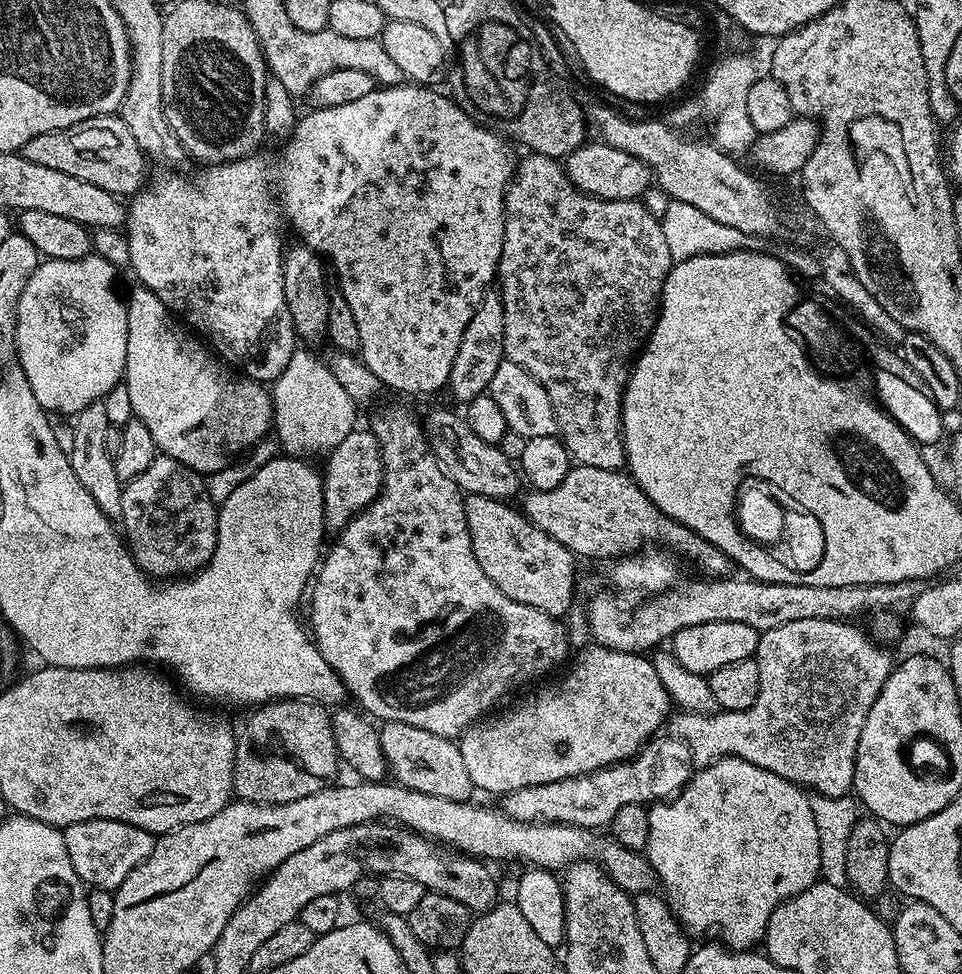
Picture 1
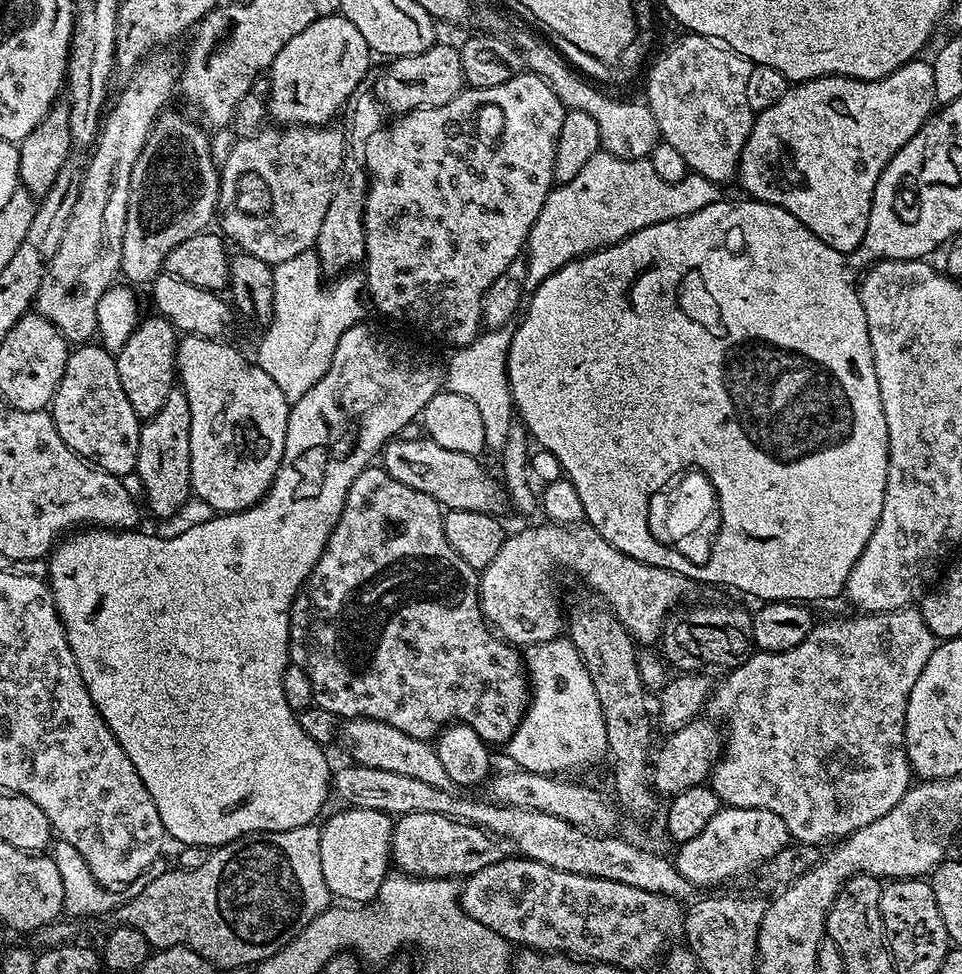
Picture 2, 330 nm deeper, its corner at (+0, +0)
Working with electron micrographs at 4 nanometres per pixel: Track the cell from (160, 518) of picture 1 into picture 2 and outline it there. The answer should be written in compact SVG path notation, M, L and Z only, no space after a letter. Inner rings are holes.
M173 390L162 410L143 421L135 475L140 476L148 508L156 516L172 516L192 492L190 478L190 406L183 390Z

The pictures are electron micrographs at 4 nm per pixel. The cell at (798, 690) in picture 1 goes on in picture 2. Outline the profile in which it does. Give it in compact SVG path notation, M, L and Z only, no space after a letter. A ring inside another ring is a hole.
M909 606L893 612L875 614L856 614L853 620L832 620L829 624L817 623L790 650L781 652L757 651L746 663L731 669L721 684L713 687L708 697L706 712L713 721L722 725L726 735L722 740L720 759L712 769L710 787L720 799L721 805L730 808L761 808L770 810L786 822L786 830L793 841L804 846L821 846L827 840L839 842L862 826L870 826L882 814L890 814L894 806L905 794L914 780L914 773L908 764L908 755L904 745L904 723L906 722L906 706L910 698L910 690L914 690L914 682L918 682L918 674L922 674L922 666L930 662L930 654L936 648L938 637L926 626L919 607Z

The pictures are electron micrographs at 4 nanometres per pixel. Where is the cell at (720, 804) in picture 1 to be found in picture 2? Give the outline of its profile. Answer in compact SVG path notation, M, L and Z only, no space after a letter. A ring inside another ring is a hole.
M724 806L718 814L714 814L714 818L710 818L706 830L702 830L698 838L690 838L690 842L675 849L677 852L676 856L674 855L674 863L682 878L696 885L697 889L708 890L704 888L738 875L743 868L748 868L751 864L767 862L771 856L789 847L789 844L786 822L782 822L778 814L761 808Z

